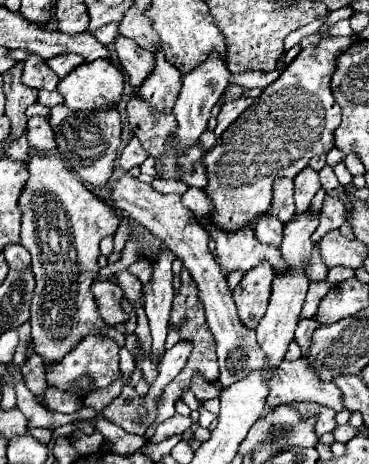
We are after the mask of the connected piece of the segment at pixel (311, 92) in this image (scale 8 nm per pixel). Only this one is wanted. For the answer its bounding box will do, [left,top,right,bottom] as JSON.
[204,37,352,231]

